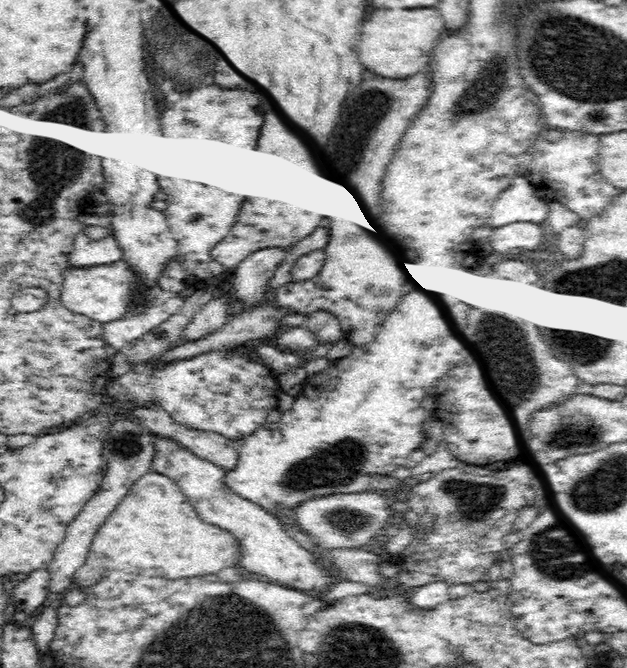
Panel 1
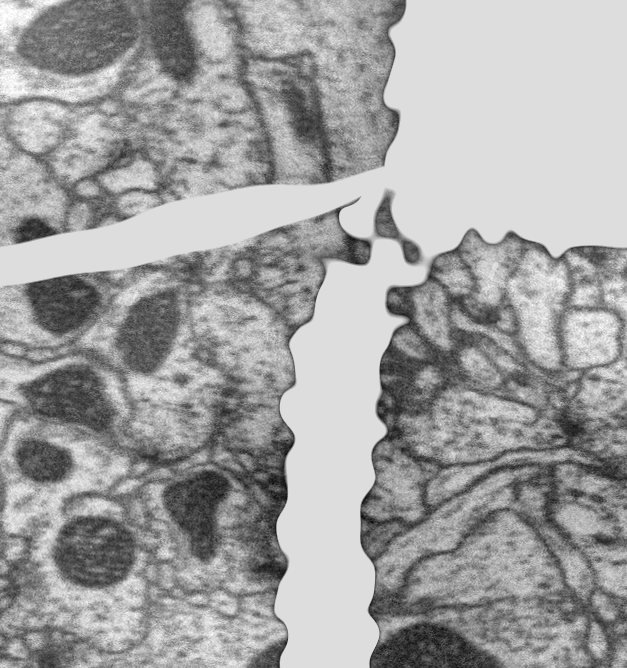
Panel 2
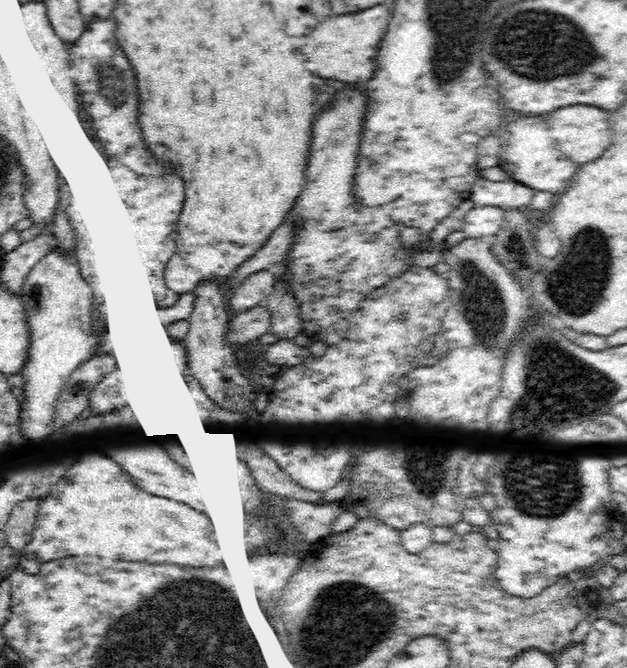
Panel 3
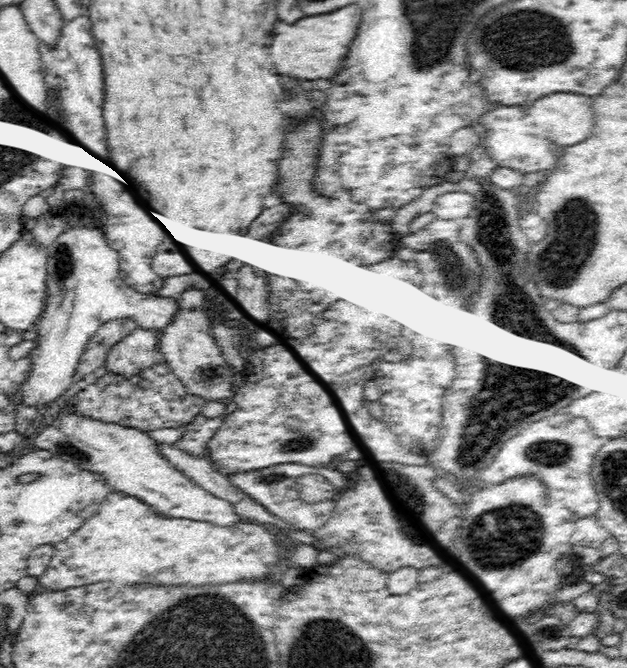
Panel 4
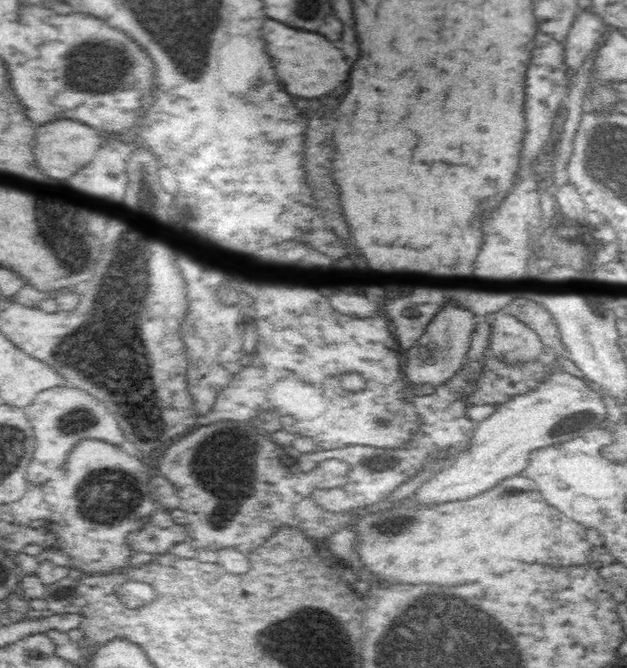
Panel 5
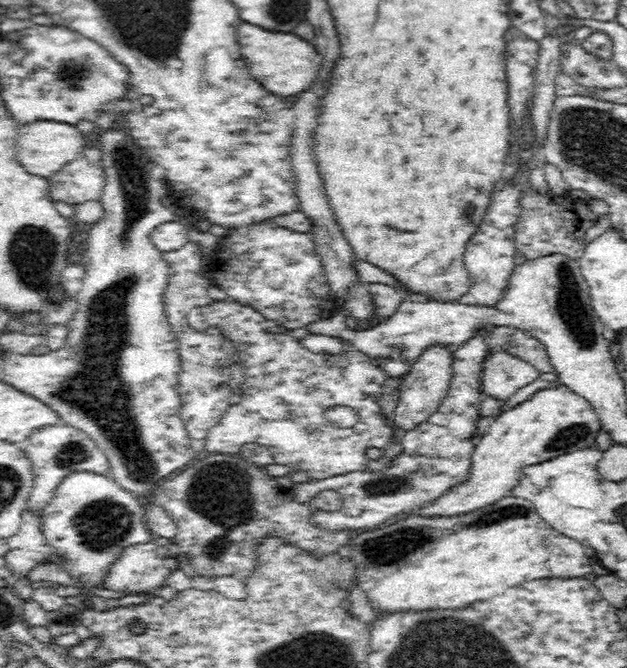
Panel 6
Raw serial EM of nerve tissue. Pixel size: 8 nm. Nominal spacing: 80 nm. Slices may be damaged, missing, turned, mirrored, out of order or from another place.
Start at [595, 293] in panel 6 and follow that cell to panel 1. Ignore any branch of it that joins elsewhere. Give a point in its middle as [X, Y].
[105, 294]

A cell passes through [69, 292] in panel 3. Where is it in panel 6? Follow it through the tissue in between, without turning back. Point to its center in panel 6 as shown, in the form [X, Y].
[547, 296]

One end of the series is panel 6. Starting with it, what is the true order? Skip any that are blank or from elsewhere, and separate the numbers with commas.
6, 5, 4, 3, 2, 1

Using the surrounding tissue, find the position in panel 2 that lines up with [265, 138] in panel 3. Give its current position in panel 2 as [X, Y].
[364, 127]

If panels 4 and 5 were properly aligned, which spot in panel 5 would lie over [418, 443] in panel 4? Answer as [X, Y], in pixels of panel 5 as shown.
[194, 403]

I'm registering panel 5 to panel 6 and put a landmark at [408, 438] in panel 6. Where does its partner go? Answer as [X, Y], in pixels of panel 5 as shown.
[424, 411]

